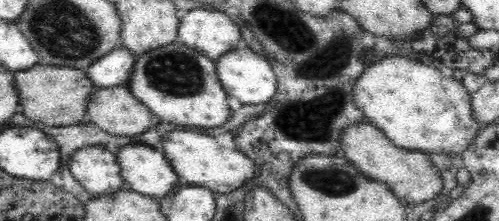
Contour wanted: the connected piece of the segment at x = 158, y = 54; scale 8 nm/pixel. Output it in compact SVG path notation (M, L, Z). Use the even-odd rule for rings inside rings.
M178 37L170 44L148 49L134 55L134 58L131 81L126 88L162 121L173 122L184 128L214 128L228 120L230 110L226 104L226 94L216 75L215 61L211 58L188 48Z

